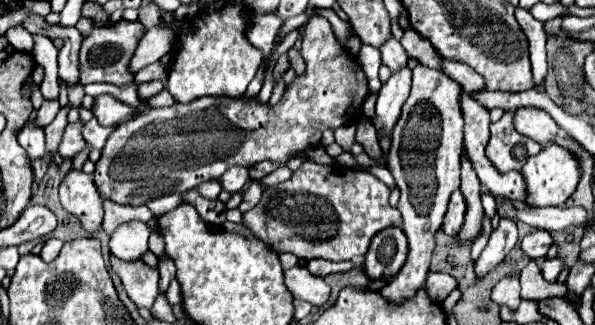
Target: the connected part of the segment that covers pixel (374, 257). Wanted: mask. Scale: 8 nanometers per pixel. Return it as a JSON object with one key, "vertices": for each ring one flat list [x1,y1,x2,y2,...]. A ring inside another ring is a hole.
{"vertices":[[394,226,384,228,370,242,364,260,364,272,372,280,380,280,380,278,390,280,404,266,406,254,408,254,408,240,404,232]]}

